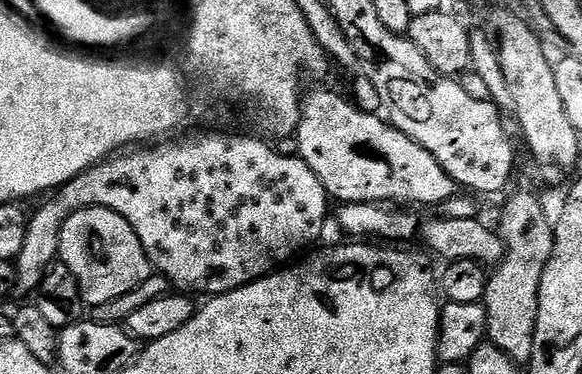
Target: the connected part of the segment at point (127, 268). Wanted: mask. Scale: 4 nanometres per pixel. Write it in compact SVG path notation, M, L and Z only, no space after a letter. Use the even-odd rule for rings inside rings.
M103 207L77 211L58 235L58 254L61 262L76 277L83 304L95 307L104 301L122 301L130 296L136 285L146 285L152 273L150 259L136 237L136 229L120 217L120 213Z

